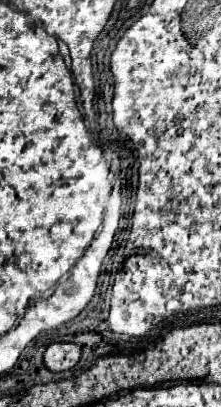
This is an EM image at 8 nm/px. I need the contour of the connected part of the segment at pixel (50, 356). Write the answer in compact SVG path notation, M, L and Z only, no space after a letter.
M62 342L62 344L52 344L44 352L44 364L50 370L68 370L80 360L80 348L72 342Z

